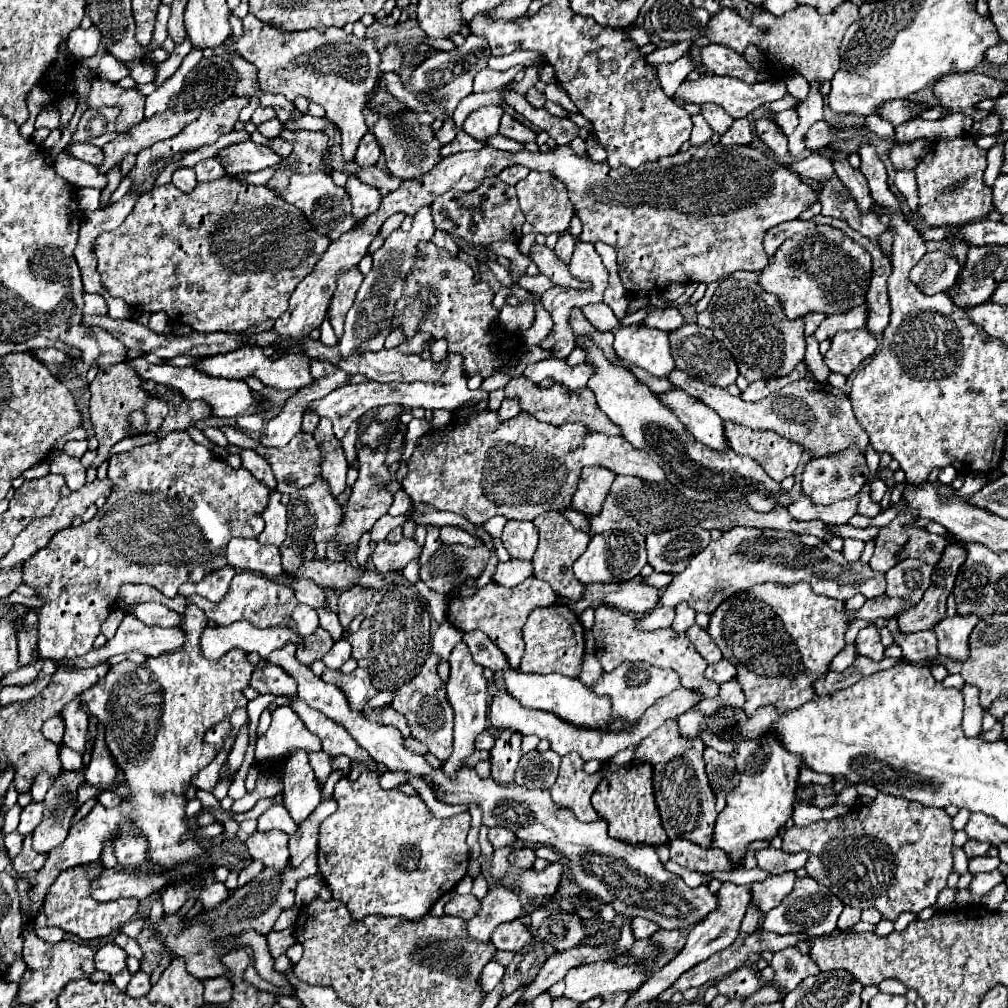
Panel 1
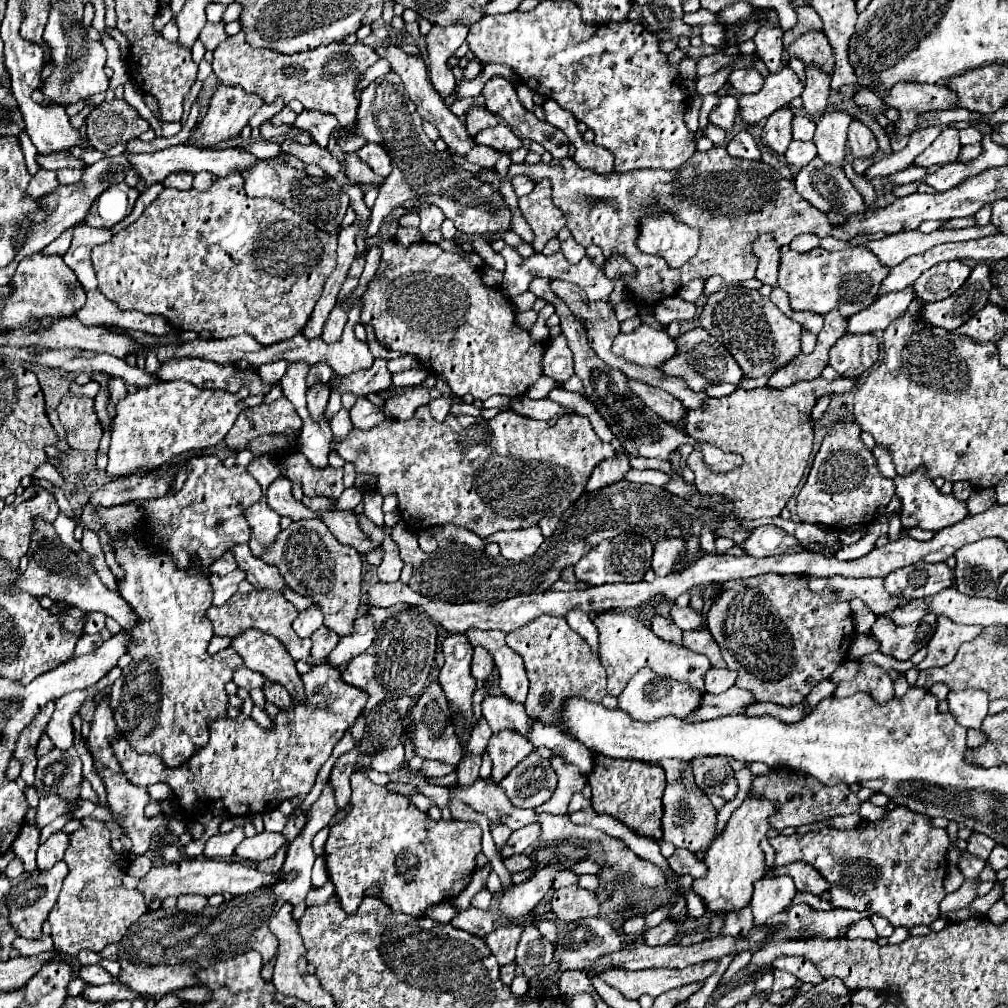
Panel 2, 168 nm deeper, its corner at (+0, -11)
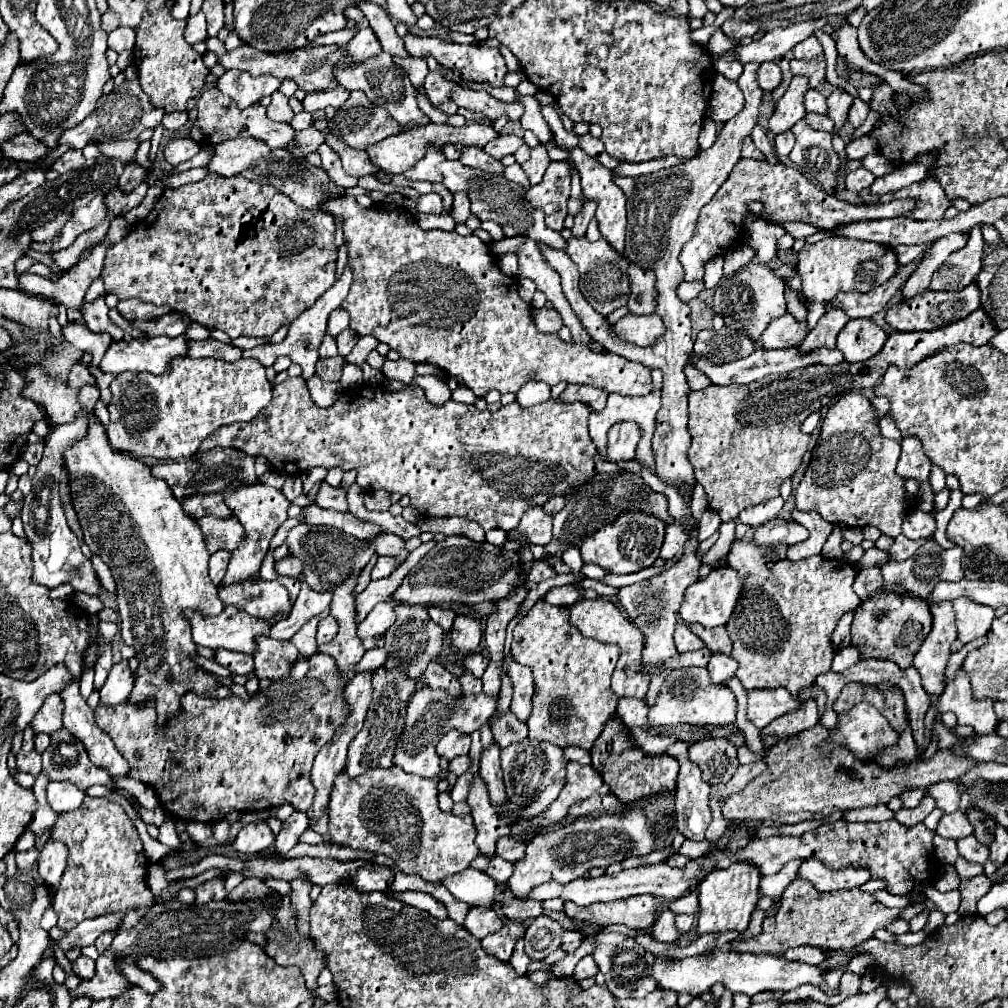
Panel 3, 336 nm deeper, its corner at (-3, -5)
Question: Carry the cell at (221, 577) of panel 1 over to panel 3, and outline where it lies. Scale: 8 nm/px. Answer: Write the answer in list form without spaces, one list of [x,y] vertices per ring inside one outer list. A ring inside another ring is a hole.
[[[254,483],[252,487],[240,487],[240,489],[228,491],[228,493],[224,493],[224,501],[230,507],[230,511],[234,513],[234,517],[238,517],[238,521],[244,527],[244,541],[238,549],[232,551],[232,557],[228,563],[228,573],[222,581],[222,585],[230,585],[234,581],[242,581],[244,577],[252,577],[260,571],[262,559],[270,547],[274,533],[288,519],[286,511],[288,511],[290,501],[278,489],[262,485],[262,483]]]

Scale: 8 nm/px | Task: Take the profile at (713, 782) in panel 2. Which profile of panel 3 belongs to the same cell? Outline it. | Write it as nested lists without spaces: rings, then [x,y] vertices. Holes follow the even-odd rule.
[[[702,739],[690,745],[690,759],[702,769],[702,777],[710,785],[728,783],[736,771],[736,745],[728,739]]]

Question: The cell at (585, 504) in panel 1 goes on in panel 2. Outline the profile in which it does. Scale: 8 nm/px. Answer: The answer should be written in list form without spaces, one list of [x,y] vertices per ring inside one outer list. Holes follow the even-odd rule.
[[[617,455],[615,459],[607,459],[607,461],[599,463],[599,467],[595,467],[595,471],[591,473],[591,477],[587,481],[585,491],[593,493],[593,491],[599,491],[603,487],[609,487],[609,485],[625,479],[627,471],[631,471],[631,465],[629,465],[627,457]]]

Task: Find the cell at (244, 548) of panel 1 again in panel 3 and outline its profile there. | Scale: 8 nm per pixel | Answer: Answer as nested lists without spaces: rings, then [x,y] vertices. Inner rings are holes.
[[[218,551],[210,557],[210,579],[216,587],[220,587],[224,575],[226,575],[228,559],[230,559],[230,551]]]

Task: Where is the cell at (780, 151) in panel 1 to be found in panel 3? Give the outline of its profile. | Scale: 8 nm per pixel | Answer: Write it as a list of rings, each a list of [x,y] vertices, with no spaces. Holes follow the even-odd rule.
[[[794,77],[786,95],[778,101],[778,109],[770,119],[772,133],[784,133],[788,131],[796,121],[800,121],[806,115],[804,109],[804,93],[810,89],[810,83],[806,77]]]

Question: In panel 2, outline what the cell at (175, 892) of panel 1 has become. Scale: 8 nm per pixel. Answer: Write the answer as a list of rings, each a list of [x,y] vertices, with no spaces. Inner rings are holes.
[[[183,895],[177,899],[177,909],[185,913],[199,913],[207,905],[205,895]]]

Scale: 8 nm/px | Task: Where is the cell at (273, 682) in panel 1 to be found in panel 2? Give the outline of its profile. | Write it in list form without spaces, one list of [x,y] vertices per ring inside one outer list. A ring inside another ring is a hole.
[[[241,667],[239,671],[235,671],[233,683],[237,687],[241,687],[241,689],[247,689],[247,691],[251,691],[251,689],[263,689],[265,687],[265,677],[259,675],[257,671],[251,671],[247,667]]]

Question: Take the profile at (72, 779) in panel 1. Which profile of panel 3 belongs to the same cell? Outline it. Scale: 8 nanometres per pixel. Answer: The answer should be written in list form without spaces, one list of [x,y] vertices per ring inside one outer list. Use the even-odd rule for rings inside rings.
[[[48,841],[38,857],[38,875],[44,885],[48,885],[52,891],[58,889],[62,873],[66,869],[66,857],[68,849],[60,841]]]

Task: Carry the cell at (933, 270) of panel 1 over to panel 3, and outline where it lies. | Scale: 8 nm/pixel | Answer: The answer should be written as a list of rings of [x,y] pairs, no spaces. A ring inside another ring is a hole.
[[[980,225],[970,231],[970,241],[966,249],[952,253],[936,271],[930,283],[932,291],[962,291],[970,285],[980,269],[982,269],[982,247],[984,237],[980,233]]]

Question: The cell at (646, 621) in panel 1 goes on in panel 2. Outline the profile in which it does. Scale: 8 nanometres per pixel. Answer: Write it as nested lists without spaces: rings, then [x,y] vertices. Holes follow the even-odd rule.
[[[673,605],[671,609],[671,621],[681,629],[681,631],[691,631],[691,629],[699,629],[703,623],[703,615],[695,613],[691,607],[679,609],[677,605]]]

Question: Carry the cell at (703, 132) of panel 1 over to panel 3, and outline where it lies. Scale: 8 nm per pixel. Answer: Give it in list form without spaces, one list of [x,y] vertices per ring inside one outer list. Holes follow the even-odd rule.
[[[706,123],[700,131],[700,149],[712,147],[714,141],[716,141],[716,135],[718,135],[718,127],[712,125],[712,123]]]

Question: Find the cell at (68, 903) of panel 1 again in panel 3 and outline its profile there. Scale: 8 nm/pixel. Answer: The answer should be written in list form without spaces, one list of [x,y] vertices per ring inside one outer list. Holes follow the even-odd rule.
[[[86,797],[78,809],[58,815],[50,837],[68,847],[68,871],[52,899],[60,929],[70,931],[80,921],[106,913],[122,913],[124,919],[120,929],[130,929],[148,913],[154,901],[146,885],[148,859],[138,831],[120,803],[106,797]]]

